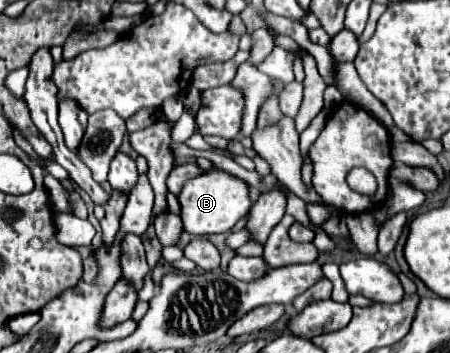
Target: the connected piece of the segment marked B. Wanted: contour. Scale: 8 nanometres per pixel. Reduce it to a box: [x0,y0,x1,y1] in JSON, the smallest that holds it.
[178,169,250,235]

